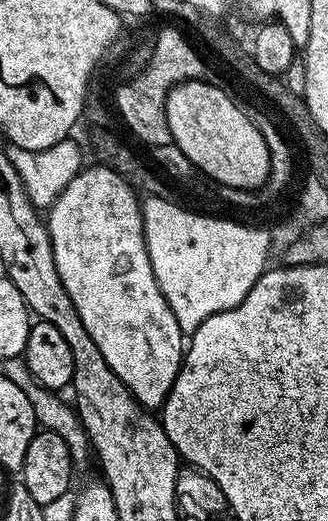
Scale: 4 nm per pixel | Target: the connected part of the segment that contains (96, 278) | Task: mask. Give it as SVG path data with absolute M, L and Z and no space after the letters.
M90 165L81 168L79 175L66 183L66 191L58 195L46 213L58 279L62 279L62 287L66 287L66 295L70 295L74 307L78 307L78 316L86 331L90 331L90 339L94 339L98 351L102 351L102 359L110 363L110 371L126 383L137 403L156 411L163 406L184 362L186 334L178 327L178 319L174 319L174 311L170 311L166 303L158 279L154 279L154 267L150 267L144 238L144 210L137 190L125 177L105 165Z

